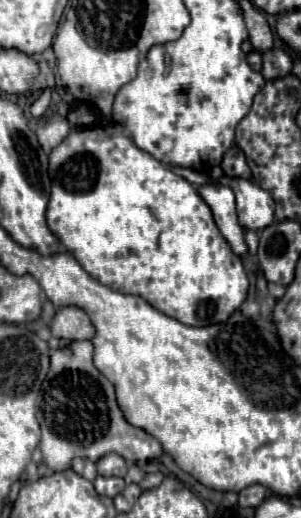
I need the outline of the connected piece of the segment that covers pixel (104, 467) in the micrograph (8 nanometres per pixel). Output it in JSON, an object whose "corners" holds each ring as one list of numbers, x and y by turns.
{"corners":[[107,454,97,462,97,472,101,476,125,476,125,460,119,454]]}

